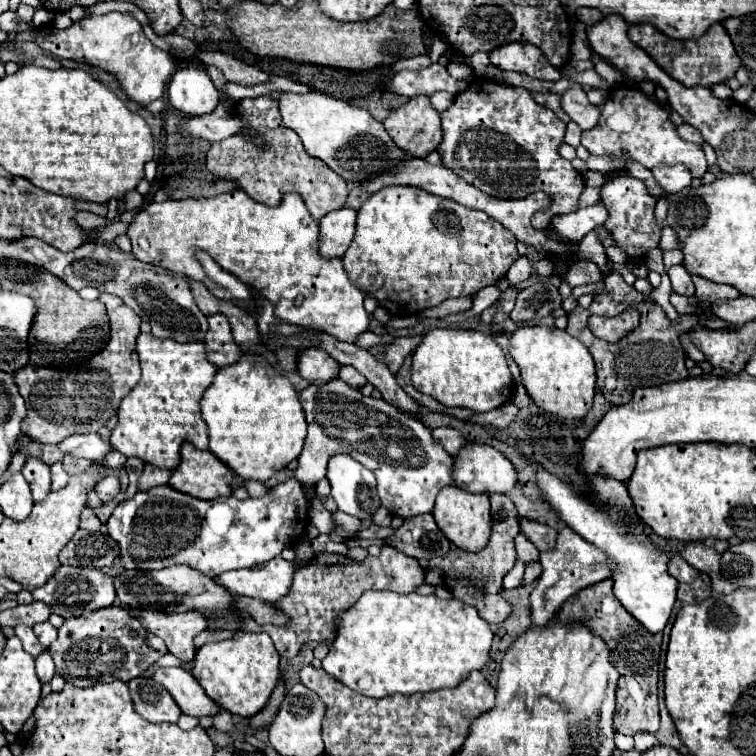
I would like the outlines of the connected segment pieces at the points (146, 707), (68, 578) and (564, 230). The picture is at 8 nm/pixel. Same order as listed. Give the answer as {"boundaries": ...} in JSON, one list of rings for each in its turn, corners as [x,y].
{"boundaries":[[[[142,676],[128,682],[128,686],[130,686],[130,696],[132,696],[132,702],[134,702],[134,710],[142,718],[146,718],[154,724],[178,722],[182,712],[180,712],[174,698],[168,694],[168,690],[164,686],[160,686],[154,680],[142,678]]],[[[60,566],[56,574],[40,588],[32,590],[34,600],[44,602],[50,606],[52,614],[62,616],[64,620],[72,616],[82,616],[84,612],[94,612],[100,608],[112,606],[116,592],[114,592],[114,576],[108,576],[94,568],[80,568],[80,566]]],[[[598,202],[596,206],[590,206],[590,208],[582,208],[582,210],[570,212],[570,214],[560,214],[560,216],[552,218],[550,226],[552,226],[554,234],[558,238],[562,238],[564,242],[580,244],[582,238],[596,226],[602,226],[606,218],[608,218],[608,212]]]]}

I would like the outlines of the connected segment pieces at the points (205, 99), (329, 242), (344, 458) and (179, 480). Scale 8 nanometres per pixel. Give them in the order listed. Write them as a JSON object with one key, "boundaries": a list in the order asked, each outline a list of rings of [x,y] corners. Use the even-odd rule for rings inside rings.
{"boundaries":[[[[182,68],[178,70],[168,84],[170,104],[192,116],[202,116],[212,112],[220,102],[220,92],[208,78],[204,68]]],[[[340,208],[326,214],[320,220],[320,248],[318,252],[324,258],[342,258],[354,238],[356,226],[356,210]]],[[[334,454],[328,462],[326,478],[338,510],[366,522],[380,508],[374,474],[350,454]]],[[[184,444],[180,450],[180,464],[172,472],[170,486],[178,492],[200,500],[214,500],[220,496],[230,496],[230,480],[234,472],[226,468],[208,450],[196,450],[192,444]]]]}

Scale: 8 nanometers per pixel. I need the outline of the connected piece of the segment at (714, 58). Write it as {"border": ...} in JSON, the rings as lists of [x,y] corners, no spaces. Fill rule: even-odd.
{"border":[[[632,24],[628,28],[628,36],[632,38],[632,42],[636,42],[636,46],[646,50],[648,56],[666,74],[670,74],[674,80],[678,80],[684,86],[712,86],[718,82],[726,82],[742,66],[736,50],[734,50],[734,44],[732,44],[732,40],[730,40],[730,36],[722,24],[710,26],[708,32],[700,38],[682,40],[682,42],[668,38],[666,34],[662,34],[652,24]]]}

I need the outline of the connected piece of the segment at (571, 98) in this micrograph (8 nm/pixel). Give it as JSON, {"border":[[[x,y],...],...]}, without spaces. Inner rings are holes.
{"border":[[[578,84],[570,86],[562,94],[560,106],[570,116],[570,120],[574,120],[582,130],[590,130],[592,126],[596,126],[596,120],[600,118],[600,108],[588,102],[586,92]]]}

